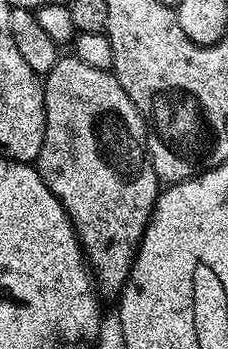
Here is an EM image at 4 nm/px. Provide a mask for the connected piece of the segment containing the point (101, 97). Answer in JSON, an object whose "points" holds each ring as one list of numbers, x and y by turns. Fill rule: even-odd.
{"points":[[73,57,59,58,57,65,45,75,44,113,46,128,36,160,38,172,44,185,64,205,82,242,95,284,111,297,117,296,128,281,138,243,160,194,160,180,150,164,146,145,146,123,128,93,124,93,117,74,84,65,84,61]]}

